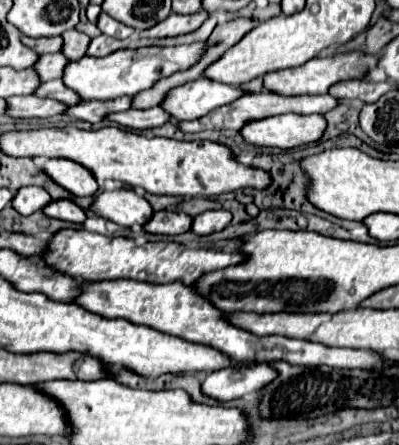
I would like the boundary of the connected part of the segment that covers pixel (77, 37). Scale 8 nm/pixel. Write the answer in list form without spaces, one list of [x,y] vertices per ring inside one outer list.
[[[69,30],[69,32],[63,32],[63,54],[69,58],[69,60],[75,60],[75,58],[81,58],[89,46],[89,36],[85,36],[83,32],[77,32],[77,30]]]

